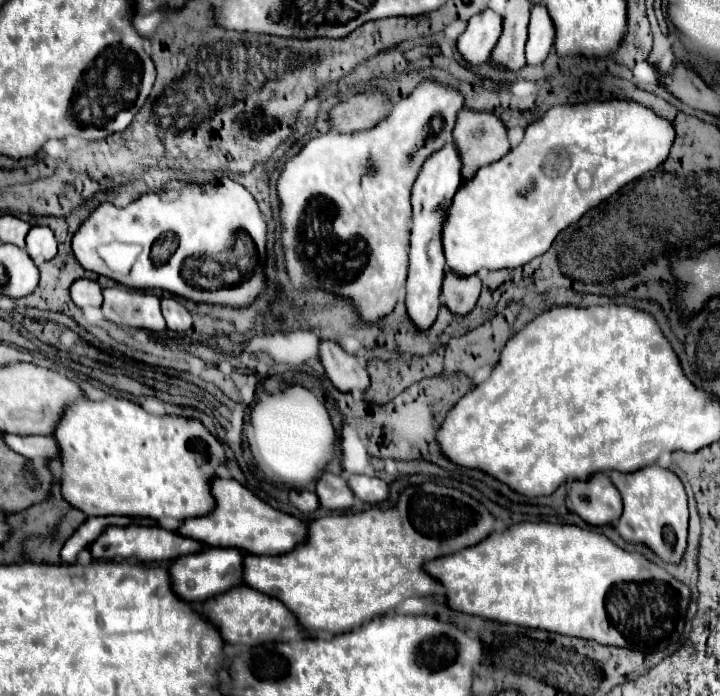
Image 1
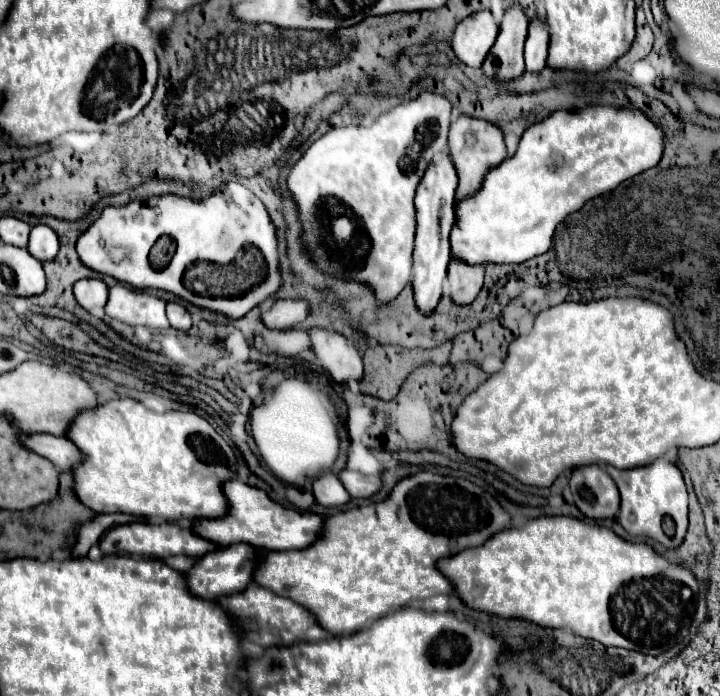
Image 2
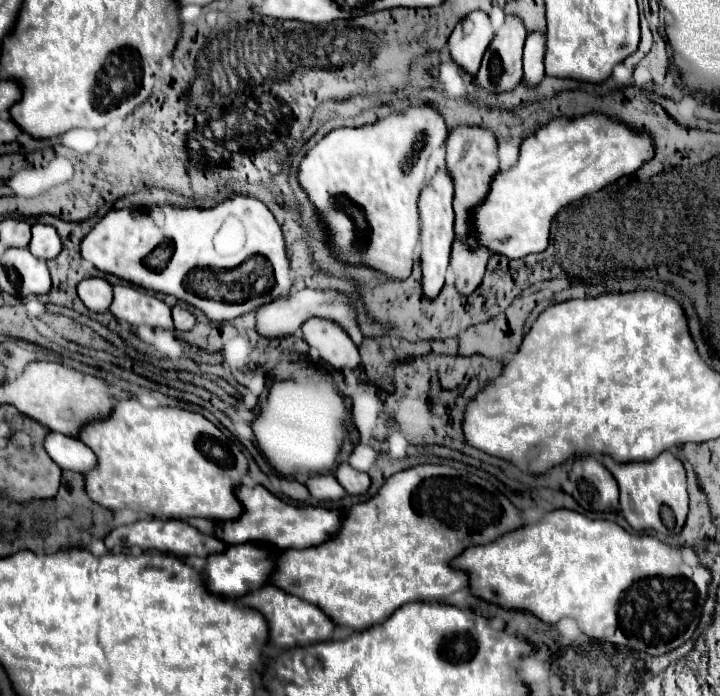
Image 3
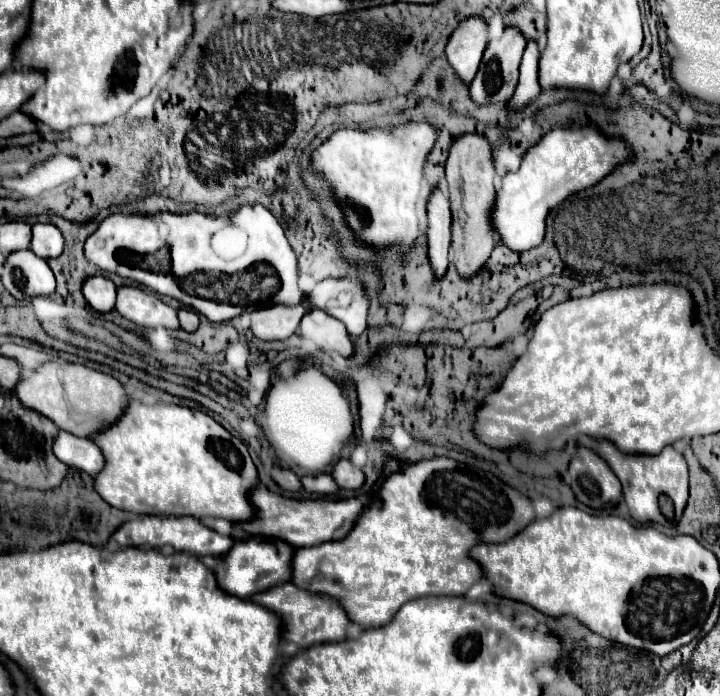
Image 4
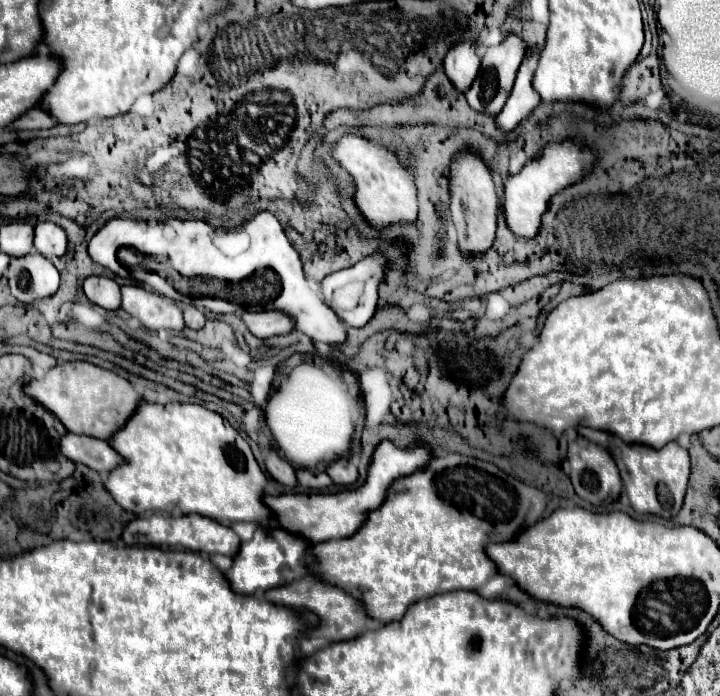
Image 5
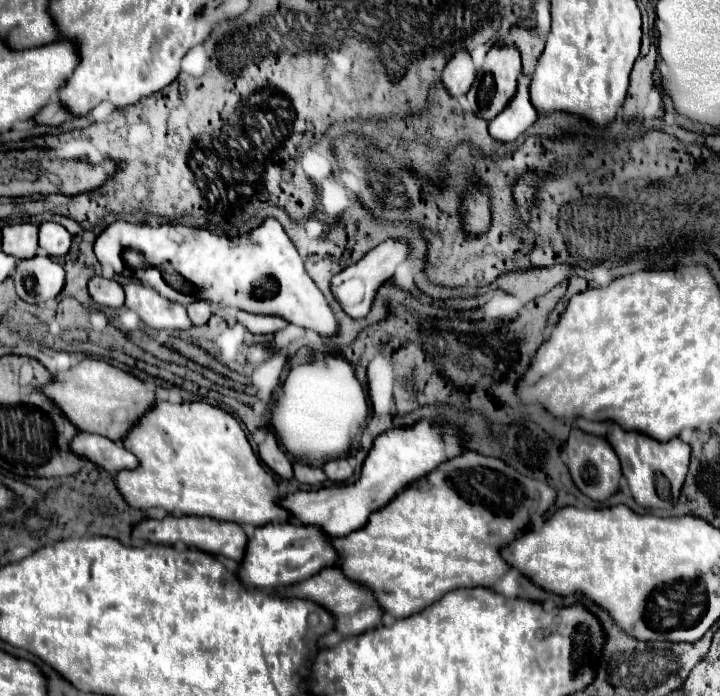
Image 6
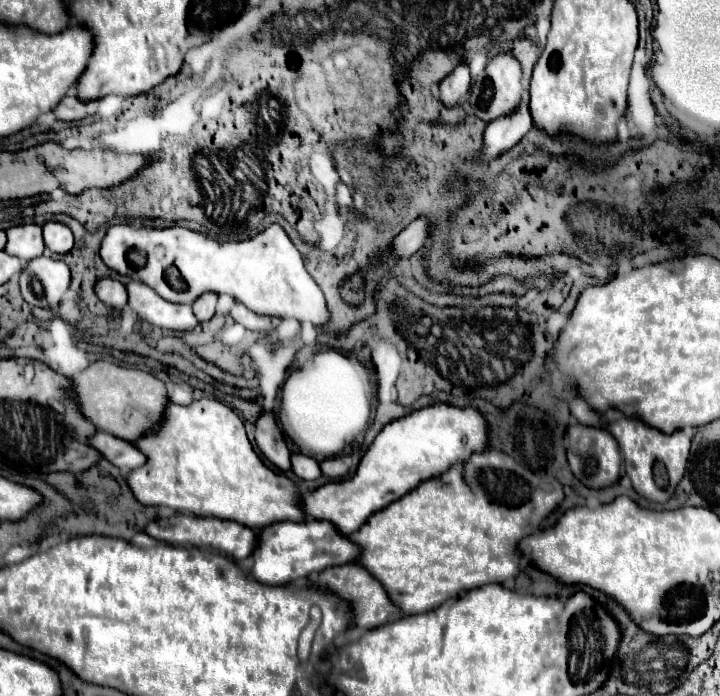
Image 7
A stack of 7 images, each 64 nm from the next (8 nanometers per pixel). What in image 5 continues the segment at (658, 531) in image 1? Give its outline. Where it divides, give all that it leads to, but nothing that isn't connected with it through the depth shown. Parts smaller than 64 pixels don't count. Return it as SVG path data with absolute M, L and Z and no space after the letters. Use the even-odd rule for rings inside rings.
M578 426L578 434L586 436L588 440L592 440L600 446L604 446L612 454L612 458L616 460L616 464L620 468L620 476L622 476L624 488L628 492L630 504L636 512L658 514L658 516L664 516L664 518L670 516L670 510L662 508L662 504L656 498L656 486L660 482L664 482L668 486L668 490L672 492L676 510L682 506L682 498L684 498L684 492L686 492L686 482L688 482L688 472L690 472L690 456L688 456L688 450L682 448L678 442L668 442L664 448L654 450L654 448L644 446L644 444L628 444L622 438L618 438L616 434L610 434L610 432L604 432L604 430L594 430L594 428L588 428L588 426Z

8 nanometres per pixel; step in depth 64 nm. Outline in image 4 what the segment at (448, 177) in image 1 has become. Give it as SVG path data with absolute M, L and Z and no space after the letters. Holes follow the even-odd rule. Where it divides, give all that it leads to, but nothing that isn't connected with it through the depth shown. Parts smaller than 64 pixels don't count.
M436 188L428 198L428 248L430 262L438 276L446 272L450 246L450 206L448 196Z

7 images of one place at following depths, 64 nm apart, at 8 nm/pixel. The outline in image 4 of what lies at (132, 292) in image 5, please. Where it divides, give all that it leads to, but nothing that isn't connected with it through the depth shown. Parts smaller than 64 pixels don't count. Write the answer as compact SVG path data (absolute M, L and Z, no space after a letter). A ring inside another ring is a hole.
M138 286L118 288L116 310L140 328L180 328L180 320L176 316L178 310Z

